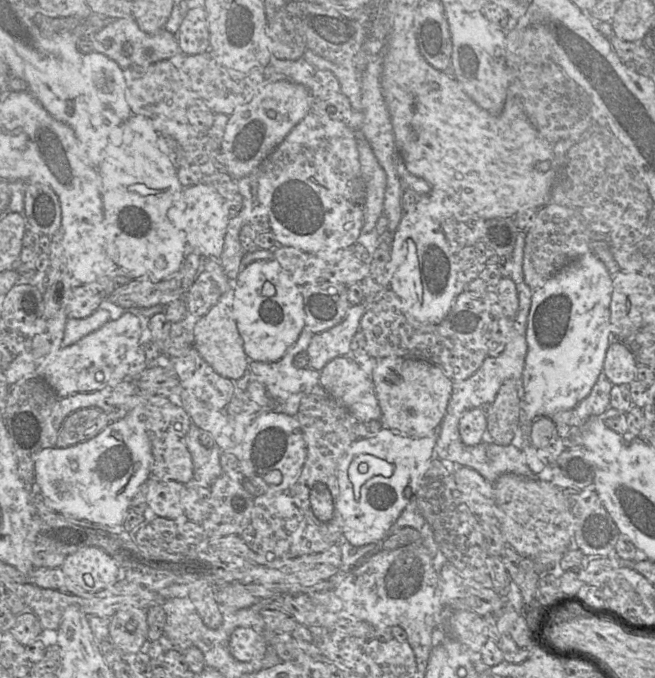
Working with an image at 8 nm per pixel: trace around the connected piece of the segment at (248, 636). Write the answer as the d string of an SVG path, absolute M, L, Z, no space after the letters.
M238 627L230 635L228 648L235 659L250 662L264 657L268 643L263 635L253 628Z

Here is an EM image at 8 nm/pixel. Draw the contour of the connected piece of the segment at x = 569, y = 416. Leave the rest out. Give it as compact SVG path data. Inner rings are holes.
M601 372L590 393L569 411L561 411L550 418L555 424L581 426L591 417L602 417L610 408L611 382Z

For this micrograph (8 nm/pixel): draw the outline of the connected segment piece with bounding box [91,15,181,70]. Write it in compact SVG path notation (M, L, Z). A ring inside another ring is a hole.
M132 15L109 21L103 29L91 37L91 41L95 52L112 59L122 70L132 64L149 67L153 63L170 59L181 52L175 34L165 28L156 34L147 34L139 28Z

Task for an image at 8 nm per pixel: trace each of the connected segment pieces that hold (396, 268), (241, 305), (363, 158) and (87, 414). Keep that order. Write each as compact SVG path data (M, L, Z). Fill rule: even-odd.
M428 194L420 195L415 209L403 214L393 233L391 258L385 267L387 287L400 302L406 317L422 324L438 324L449 313L461 292L457 265L440 224L428 211Z
M275 259L252 262L239 272L233 282L231 310L245 354L256 362L279 361L305 328L302 288L293 282ZM266 282L275 287L275 294L271 297L262 293Z
M358 129L354 131L358 136L359 160L365 183L364 225L362 233L366 233L374 230L379 217L384 212L386 174L370 144L360 135Z
M87 407L69 414L58 433L55 447L66 448L97 436L108 424L108 413Z

